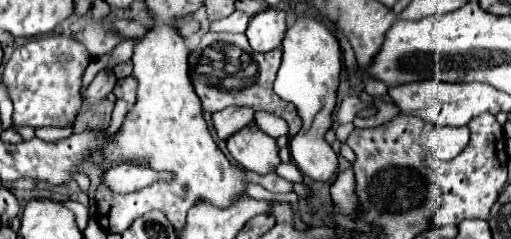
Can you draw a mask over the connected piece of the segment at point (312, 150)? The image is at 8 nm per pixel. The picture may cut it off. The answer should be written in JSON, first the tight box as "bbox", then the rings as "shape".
{"bbox":[275,17,341,181],"shape":[[[297,17],[283,39],[283,61],[275,79],[275,93],[291,101],[301,119],[301,131],[291,137],[289,149],[299,171],[313,181],[329,181],[337,173],[337,153],[325,141],[325,133],[333,125],[337,105],[337,87],[341,81],[341,47],[335,35],[317,17]]]}

